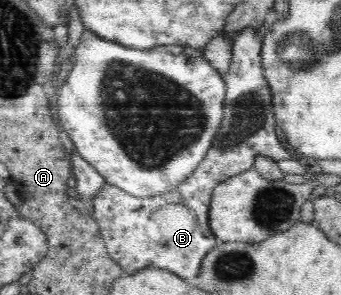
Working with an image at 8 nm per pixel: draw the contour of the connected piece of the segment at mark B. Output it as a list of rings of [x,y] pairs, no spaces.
[[[243,30],[233,39],[233,56],[223,80],[226,96],[221,126],[209,152],[174,190],[137,198],[108,182],[93,198],[93,217],[109,256],[130,275],[141,269],[163,269],[182,279],[199,274],[205,255],[216,248],[217,238],[208,223],[209,205],[218,184],[254,166],[256,156],[275,161],[293,160],[275,134],[272,93],[263,75],[261,48],[264,36],[260,30]]]

